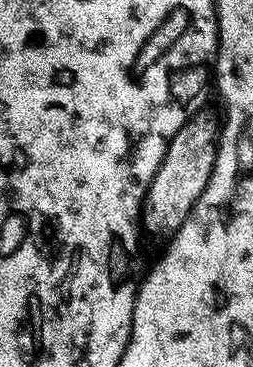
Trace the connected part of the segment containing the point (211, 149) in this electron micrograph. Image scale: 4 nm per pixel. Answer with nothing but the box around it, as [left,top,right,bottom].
[143,108,219,236]

